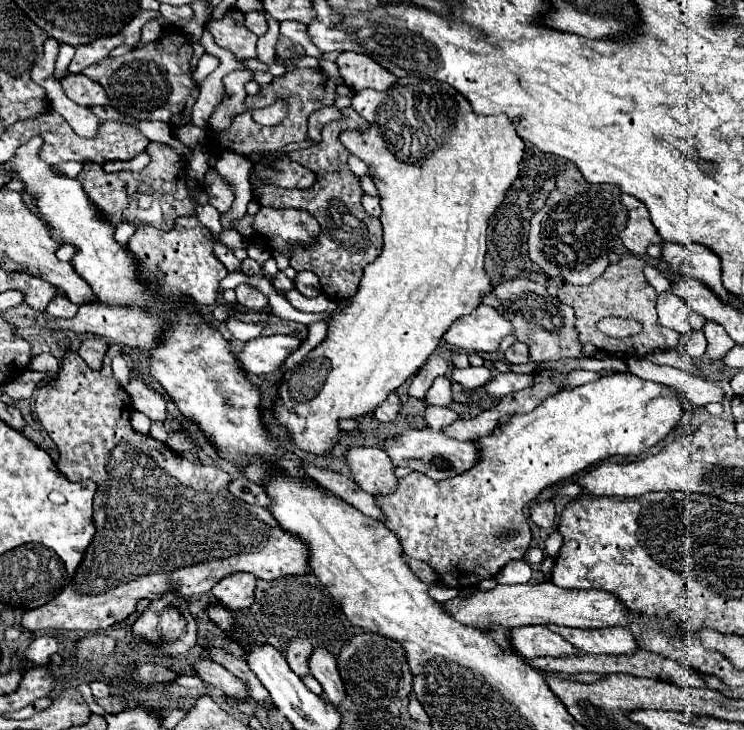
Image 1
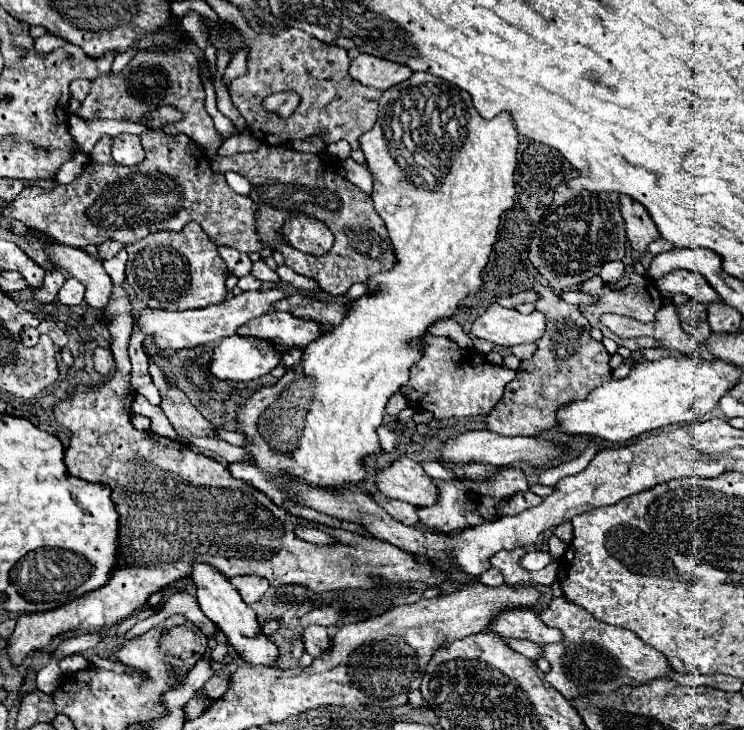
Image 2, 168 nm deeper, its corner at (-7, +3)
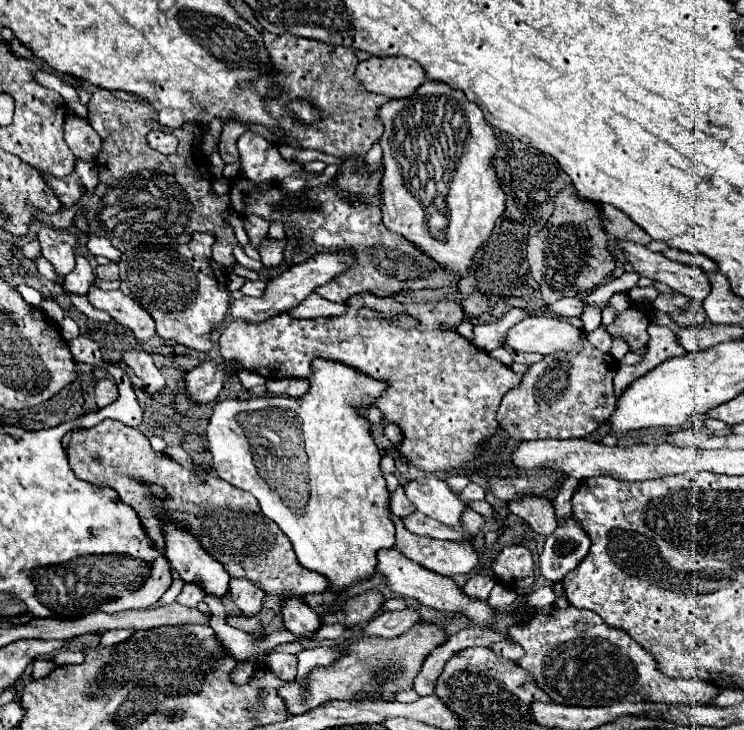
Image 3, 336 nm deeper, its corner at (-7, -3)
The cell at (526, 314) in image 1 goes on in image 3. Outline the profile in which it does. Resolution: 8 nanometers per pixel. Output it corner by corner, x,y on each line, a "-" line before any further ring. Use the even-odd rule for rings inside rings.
582,330
584,350
580,354
546,354
542,362
532,364
522,382
502,398
498,424
514,440
546,440
546,438
586,438
616,408
612,378
618,370
616,358
594,348

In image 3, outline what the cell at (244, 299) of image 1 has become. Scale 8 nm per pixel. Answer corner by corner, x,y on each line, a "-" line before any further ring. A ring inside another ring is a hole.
256,280
256,282
246,282
240,290
246,296
260,296
264,292
264,288
266,288
266,284
262,280

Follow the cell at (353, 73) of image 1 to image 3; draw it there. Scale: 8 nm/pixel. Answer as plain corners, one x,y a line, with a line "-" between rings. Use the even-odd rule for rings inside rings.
370,56
358,64
356,80
368,92
376,92
388,98
406,98
426,80
426,74
420,64
404,56

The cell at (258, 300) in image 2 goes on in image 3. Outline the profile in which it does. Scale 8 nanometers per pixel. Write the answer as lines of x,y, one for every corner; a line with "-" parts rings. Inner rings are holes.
334,252
334,254
316,254
314,258
302,262
302,264
296,264
292,268
288,268
286,272
282,272
280,276
272,278
266,286
268,290
264,290
264,294
260,298
240,298
240,300
234,300
232,302
232,308
230,308
230,320
242,320
242,322
250,322
250,324
256,324
256,322
264,322
280,312
288,312
290,308
298,306
308,294
312,294
318,286
330,282
336,274
348,270
348,266
354,264
354,258
348,254
348,252

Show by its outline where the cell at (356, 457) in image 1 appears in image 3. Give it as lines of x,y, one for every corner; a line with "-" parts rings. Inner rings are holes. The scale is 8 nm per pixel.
428,476
424,480
410,480
404,486
408,500
416,506
418,512
428,518
440,520
446,526
458,526
464,504
460,498
448,490
444,480

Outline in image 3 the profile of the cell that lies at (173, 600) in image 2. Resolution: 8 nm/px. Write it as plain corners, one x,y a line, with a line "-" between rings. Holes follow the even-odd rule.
186,584
176,598
178,604
188,606
188,608
196,608
198,602
202,602
202,600
204,600
204,590
198,584

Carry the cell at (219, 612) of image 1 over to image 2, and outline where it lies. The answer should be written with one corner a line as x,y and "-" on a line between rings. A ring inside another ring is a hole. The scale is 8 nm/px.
204,562
192,564
192,580
196,586
196,598
202,612
228,636
230,644
238,650
238,654
244,656
252,664
262,664
262,666
274,664
278,656
278,648
266,636
260,634
254,610
248,604
244,604
244,600
240,598
236,588
230,584
230,580
224,578
222,572
216,572
214,566

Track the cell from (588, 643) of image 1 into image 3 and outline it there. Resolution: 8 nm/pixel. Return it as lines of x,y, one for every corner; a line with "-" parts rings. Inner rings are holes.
546,606
536,610
530,622
510,626
508,634
526,652
518,664
534,674
538,686
556,704
612,706
616,702
662,702
704,706
718,694
718,688
710,682
668,678
656,668
652,654
638,642
632,642
628,632
604,624
592,610

